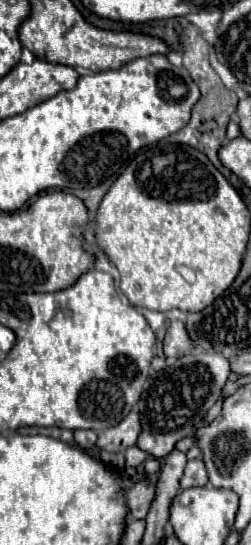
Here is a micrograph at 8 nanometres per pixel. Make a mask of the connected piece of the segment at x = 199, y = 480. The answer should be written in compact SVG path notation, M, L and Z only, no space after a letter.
M201 459L187 461L187 465L185 465L185 473L183 473L183 477L181 477L181 489L201 487L201 485L209 485L209 479L207 479L203 461L201 461Z

